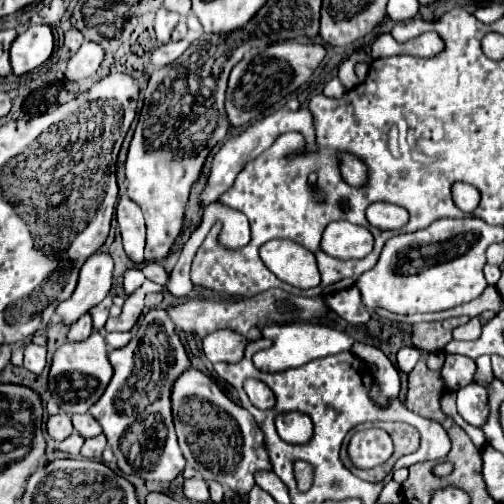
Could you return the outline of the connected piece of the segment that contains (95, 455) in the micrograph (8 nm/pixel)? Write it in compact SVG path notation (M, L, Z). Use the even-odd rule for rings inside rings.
M105 434L95 436L95 438L89 438L89 440L85 440L85 444L81 448L81 456L83 458L91 458L91 460L101 460L101 452L103 452L105 444L107 444Z

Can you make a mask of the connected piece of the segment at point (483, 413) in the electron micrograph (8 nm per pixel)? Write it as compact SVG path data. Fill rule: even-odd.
M463 386L457 390L457 410L465 422L473 426L485 426L489 418L489 398L487 390L481 386Z

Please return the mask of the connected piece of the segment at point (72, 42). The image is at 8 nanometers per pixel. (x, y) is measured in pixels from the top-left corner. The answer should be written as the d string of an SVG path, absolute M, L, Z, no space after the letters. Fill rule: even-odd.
M69 28L64 33L64 46L69 50L71 54L74 54L79 50L79 46L85 42L83 34L77 28Z

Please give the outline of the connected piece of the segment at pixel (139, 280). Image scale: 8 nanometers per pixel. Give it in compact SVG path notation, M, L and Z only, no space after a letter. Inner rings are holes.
M127 270L123 276L123 290L125 294L133 294L141 284L145 282L145 276L141 270Z

